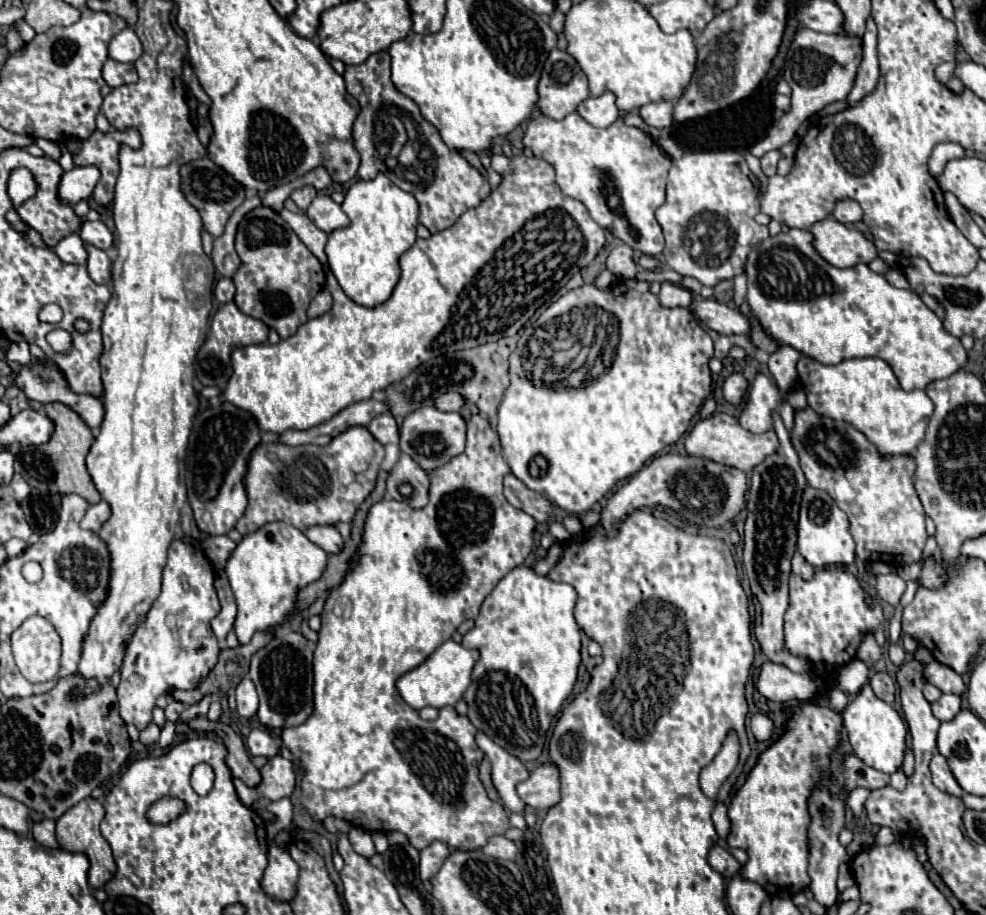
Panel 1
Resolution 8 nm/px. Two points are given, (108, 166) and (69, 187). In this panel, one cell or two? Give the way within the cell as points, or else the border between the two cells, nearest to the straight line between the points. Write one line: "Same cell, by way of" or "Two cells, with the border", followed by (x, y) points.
Two cells, with the border (76, 166), (85, 167), (86, 165), (95, 165), (100, 170), (101, 177), (98, 181), (98, 184), (96, 185), (96, 188), (94, 189), (92, 196)

